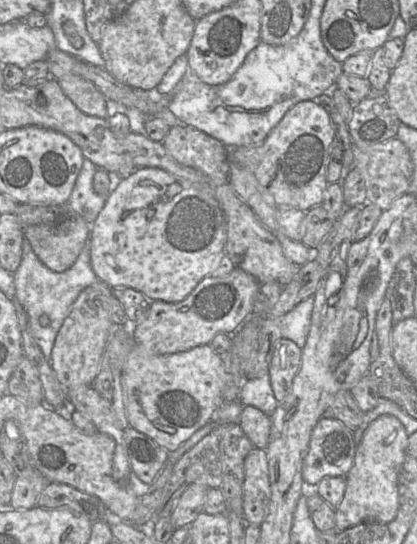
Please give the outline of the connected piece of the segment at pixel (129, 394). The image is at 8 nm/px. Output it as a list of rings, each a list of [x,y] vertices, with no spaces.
[[[134,343],[122,373],[129,426],[153,439],[167,452],[173,452],[215,417],[222,404],[224,384],[222,359],[209,344],[157,356]]]

